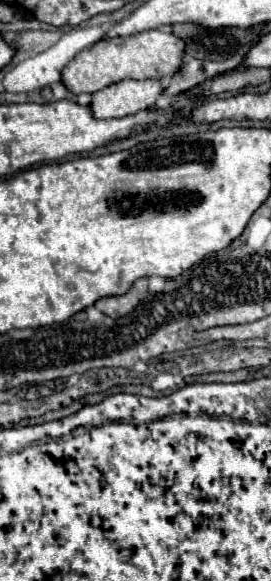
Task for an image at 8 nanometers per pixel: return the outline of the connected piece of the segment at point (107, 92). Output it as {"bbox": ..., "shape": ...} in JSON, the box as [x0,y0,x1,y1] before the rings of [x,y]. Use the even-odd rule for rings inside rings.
{"bbox":[93,79,163,119],"shape":[[[153,79],[145,81],[119,81],[97,93],[93,93],[93,117],[95,119],[119,119],[155,105],[163,93],[161,83]]]}

